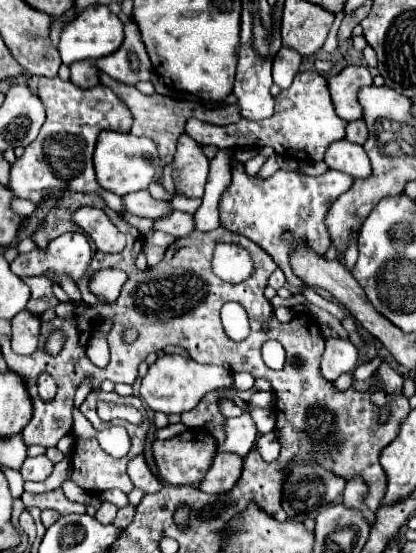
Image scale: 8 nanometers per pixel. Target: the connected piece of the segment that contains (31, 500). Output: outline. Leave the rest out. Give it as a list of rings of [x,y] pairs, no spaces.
[[[24,492],[22,494],[22,502],[24,504],[30,504],[30,506],[38,506],[40,510],[44,510],[44,508],[56,510],[62,516],[66,516],[66,514],[86,514],[86,508],[80,506],[80,504],[70,502],[64,496],[64,492],[46,492],[46,494],[30,494],[30,492]]]

